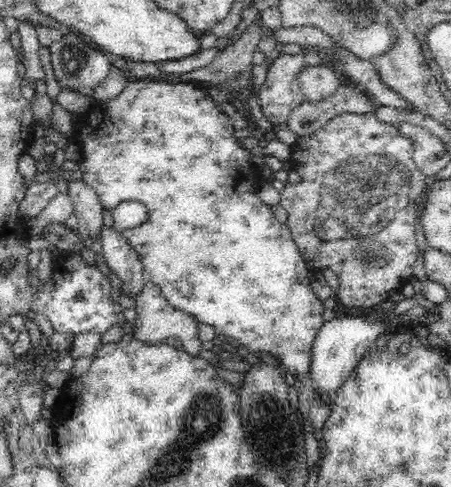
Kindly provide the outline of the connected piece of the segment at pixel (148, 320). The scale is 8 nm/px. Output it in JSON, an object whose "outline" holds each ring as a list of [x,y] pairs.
{"outline":[[[147,282],[144,293],[136,298],[136,308],[130,315],[132,321],[132,332],[142,341],[155,343],[168,340],[171,336],[177,336],[182,343],[182,349],[190,355],[199,356],[202,352],[202,341],[198,338],[198,321],[190,313],[175,309],[159,294],[156,286]]]}

